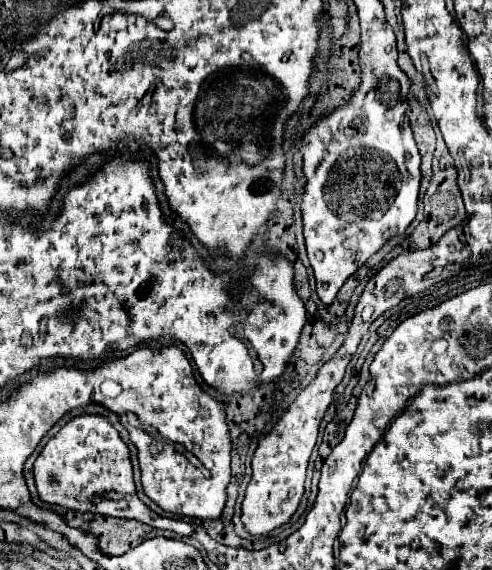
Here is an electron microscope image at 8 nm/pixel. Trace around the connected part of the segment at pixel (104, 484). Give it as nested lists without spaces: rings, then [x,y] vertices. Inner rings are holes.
[[[82,414],[64,424],[36,458],[34,478],[40,498],[48,504],[60,504],[78,512],[94,510],[96,514],[118,518],[154,520],[148,518],[148,506],[136,498],[134,486],[128,486],[134,484],[130,450],[106,416]],[[110,492],[122,496],[110,498]]]

